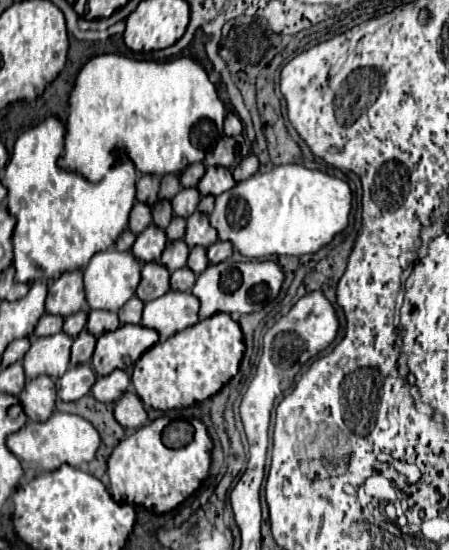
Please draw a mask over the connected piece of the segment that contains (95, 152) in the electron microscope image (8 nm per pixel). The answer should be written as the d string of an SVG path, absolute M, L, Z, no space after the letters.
M102 53L88 59L70 91L68 115L66 115L66 151L58 159L58 167L74 171L88 181L100 181L106 173L102 161L108 161L112 153L120 153L130 159L138 173L168 175L182 173L192 163L204 161L214 151L214 143L224 135L226 107L206 71L190 57L178 57L174 61L138 61L116 53Z

